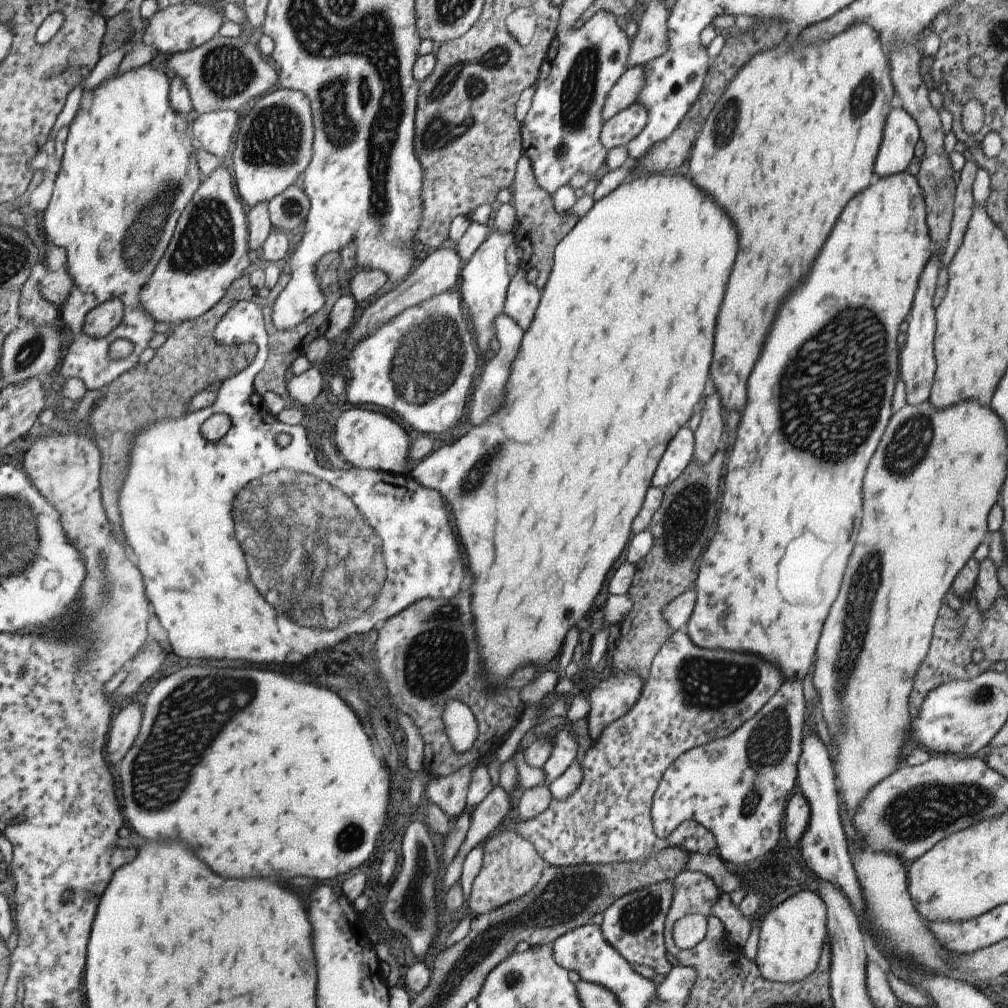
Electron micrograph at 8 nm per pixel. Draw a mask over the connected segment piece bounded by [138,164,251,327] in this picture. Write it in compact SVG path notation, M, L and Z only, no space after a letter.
M220 164L210 176L203 176L198 190L178 220L176 232L172 236L172 242L168 244L164 258L148 278L144 290L138 292L144 312L156 322L171 324L173 327L202 316L222 300L232 282L243 276L242 272L251 264L249 249L246 205L240 195L236 194L232 174L224 164Z

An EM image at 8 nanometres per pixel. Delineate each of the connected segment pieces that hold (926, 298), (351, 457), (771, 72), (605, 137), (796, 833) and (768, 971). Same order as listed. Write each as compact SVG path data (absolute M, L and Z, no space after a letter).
M933 252L924 274L919 278L918 290L911 304L910 321L908 334L906 334L906 344L900 352L900 378L906 384L906 400L908 405L917 405L926 402L930 398L931 388L934 382L935 371L937 368L934 356L934 339L936 330L935 307L933 298L937 286L937 278L941 268L941 258L938 252Z
M352 406L335 420L334 435L337 452L350 465L359 469L377 470L409 476L408 452L412 442L407 431L389 416L362 406Z
M868 23L864 24L854 24L854 26L850 26L844 30L844 32L840 32L834 38L830 38L828 42L816 45L816 44L795 44L795 40L793 39L793 46L788 48L788 50L782 50L782 52L776 52L776 50L764 50L764 52L760 52L760 54L756 54L756 56L752 57L750 62L747 62L739 71L738 74L732 79L732 82L728 84L724 94L718 99L718 102L714 105L714 108L709 112L705 123L703 124L703 128L700 131L700 134L697 136L695 143L692 147L692 154L690 154L690 162L688 162L688 177L692 179L692 182L696 186L700 186L702 190L706 190L726 212L728 212L728 216L736 222L736 226L738 226L738 234L742 236L740 238L740 250L738 250L738 258L736 258L736 264L734 264L734 270L732 270L732 276L730 276L730 282L728 282L728 290L726 290L726 296L724 296L724 302L722 302L722 308L720 308L720 314L718 314L718 322L716 322L716 336L714 336L714 360L712 360L712 368L710 368L710 374L712 374L712 378L714 378L714 384L716 384L716 394L720 396L720 400L722 400L722 406L731 414L740 414L746 406L746 382L748 382L748 376L750 376L750 372L752 372L752 368L754 368L754 364L756 364L756 360L758 360L758 354L760 354L760 350L762 350L762 344L764 344L764 340L766 340L766 334L768 334L768 328L770 328L770 324L772 324L772 320L774 320L774 316L776 316L776 310L778 310L778 306L780 306L780 302L782 302L782 298L788 294L788 290L790 288L794 288L806 274L808 274L808 270L810 270L810 266L812 266L812 262L814 262L814 258L818 256L818 252L820 252L820 248L822 248L822 244L824 244L824 240L826 240L826 236L830 234L830 230L834 228L834 224L836 224L836 220L838 220L838 216L842 214L842 210L844 210L844 206L850 202L850 198L854 198L856 194L862 192L865 188L868 188L870 185L870 178L874 173L874 163L876 162L876 157L878 151L880 150L880 145L882 142L882 136L884 132L884 124L886 123L886 118L888 118L888 114L891 110L890 106L892 106L892 98L894 98L894 85L892 82L892 77L890 74L890 63L888 57L884 54L884 49L882 48L882 42L880 42L880 35L874 28L868 26Z
M635 101L620 110L616 116L603 122L600 140L601 143L610 149L627 144L636 138L642 129L648 124L648 110Z
M800 792L795 793L787 802L784 814L784 834L791 847L799 846L804 832L810 824L810 804Z
M808 890L797 892L774 906L759 927L755 963L765 979L785 985L800 982L816 970L828 939L827 908L819 894Z

